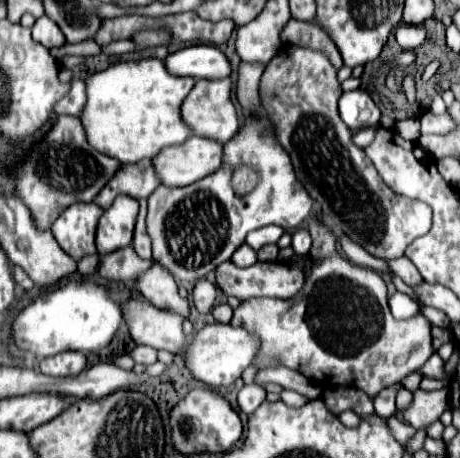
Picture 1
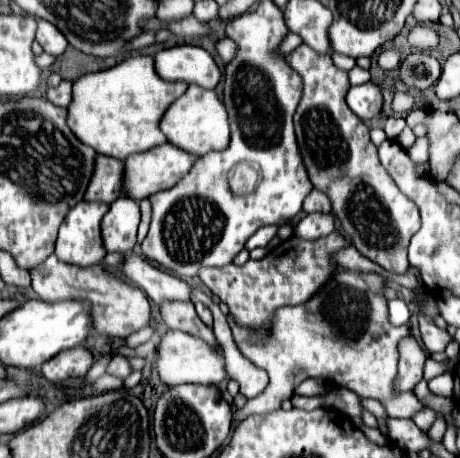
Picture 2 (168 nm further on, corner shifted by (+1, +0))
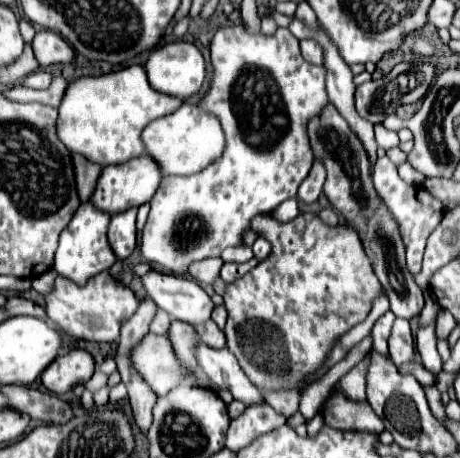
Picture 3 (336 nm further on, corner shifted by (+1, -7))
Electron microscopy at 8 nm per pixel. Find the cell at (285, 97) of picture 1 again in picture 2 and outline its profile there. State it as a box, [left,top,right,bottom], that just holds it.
[286,44,420,272]

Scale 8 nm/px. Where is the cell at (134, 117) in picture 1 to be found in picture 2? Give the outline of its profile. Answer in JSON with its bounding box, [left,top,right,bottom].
[68,56,186,160]

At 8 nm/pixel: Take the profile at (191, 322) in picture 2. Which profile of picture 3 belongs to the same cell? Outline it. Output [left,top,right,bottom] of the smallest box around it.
[196,343,266,407]

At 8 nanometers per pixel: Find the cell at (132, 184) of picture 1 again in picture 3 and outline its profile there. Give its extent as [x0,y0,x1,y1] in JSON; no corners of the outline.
[72,155,102,203]

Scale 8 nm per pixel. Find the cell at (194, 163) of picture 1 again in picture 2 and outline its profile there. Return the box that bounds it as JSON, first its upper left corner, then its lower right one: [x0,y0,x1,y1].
[124,142,198,200]

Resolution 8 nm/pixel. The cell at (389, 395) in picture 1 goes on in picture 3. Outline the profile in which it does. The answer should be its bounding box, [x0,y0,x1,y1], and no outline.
[388,319,414,365]

